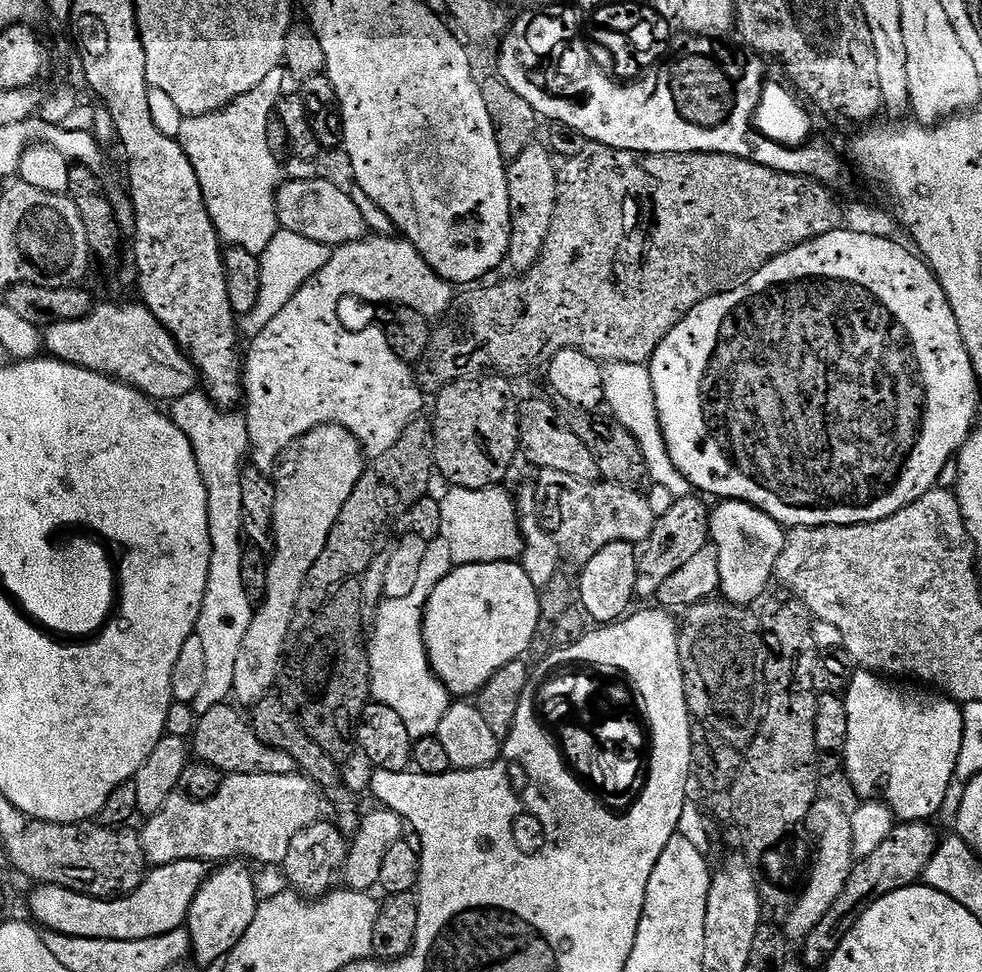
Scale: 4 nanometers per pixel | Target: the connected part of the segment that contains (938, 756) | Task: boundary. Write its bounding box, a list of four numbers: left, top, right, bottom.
[842,671,964,822]

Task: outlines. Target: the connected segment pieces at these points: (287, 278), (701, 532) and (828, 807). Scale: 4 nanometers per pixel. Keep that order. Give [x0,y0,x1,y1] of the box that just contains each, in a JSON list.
[[238,230,332,338],[636,494,710,597],[782,798,854,938]]

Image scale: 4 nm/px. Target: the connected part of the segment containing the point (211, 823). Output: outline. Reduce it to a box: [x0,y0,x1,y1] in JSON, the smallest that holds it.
[140,774,321,866]

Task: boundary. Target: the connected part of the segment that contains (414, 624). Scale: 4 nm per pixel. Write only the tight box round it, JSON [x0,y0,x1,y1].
[368,539,453,741]

